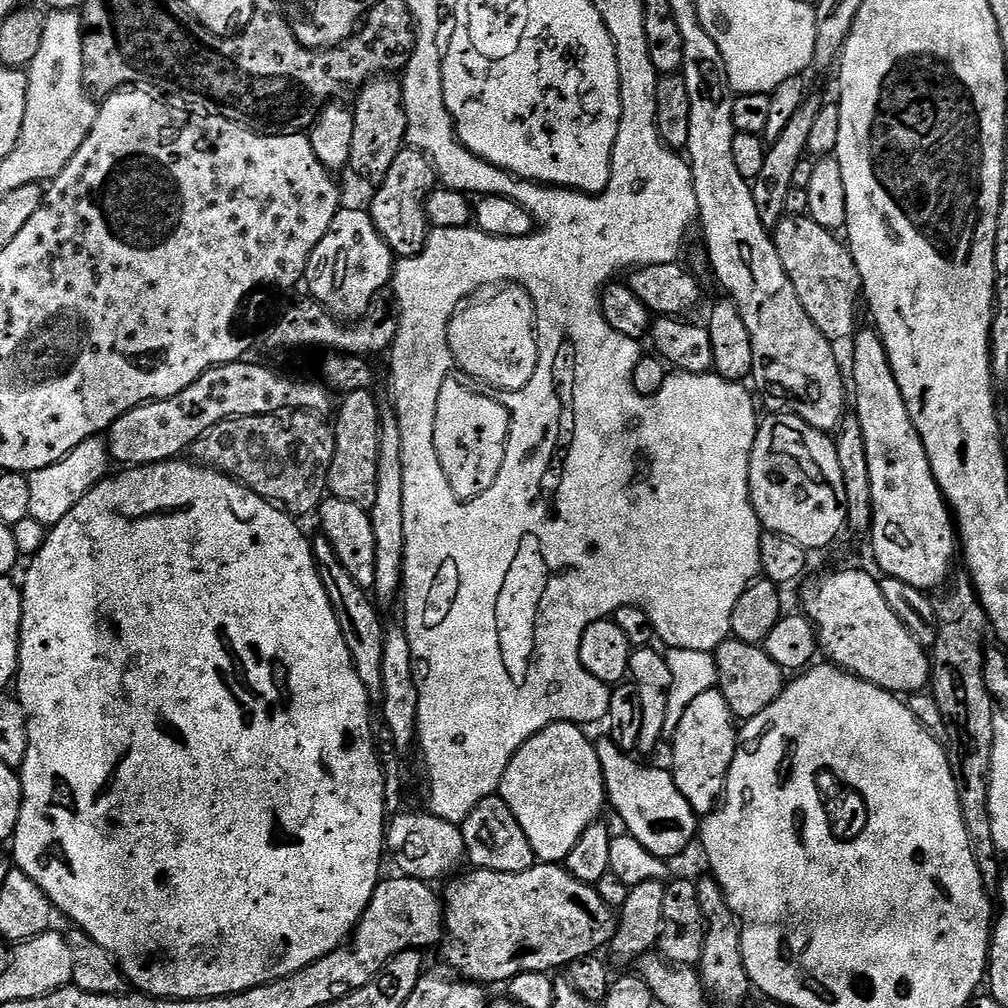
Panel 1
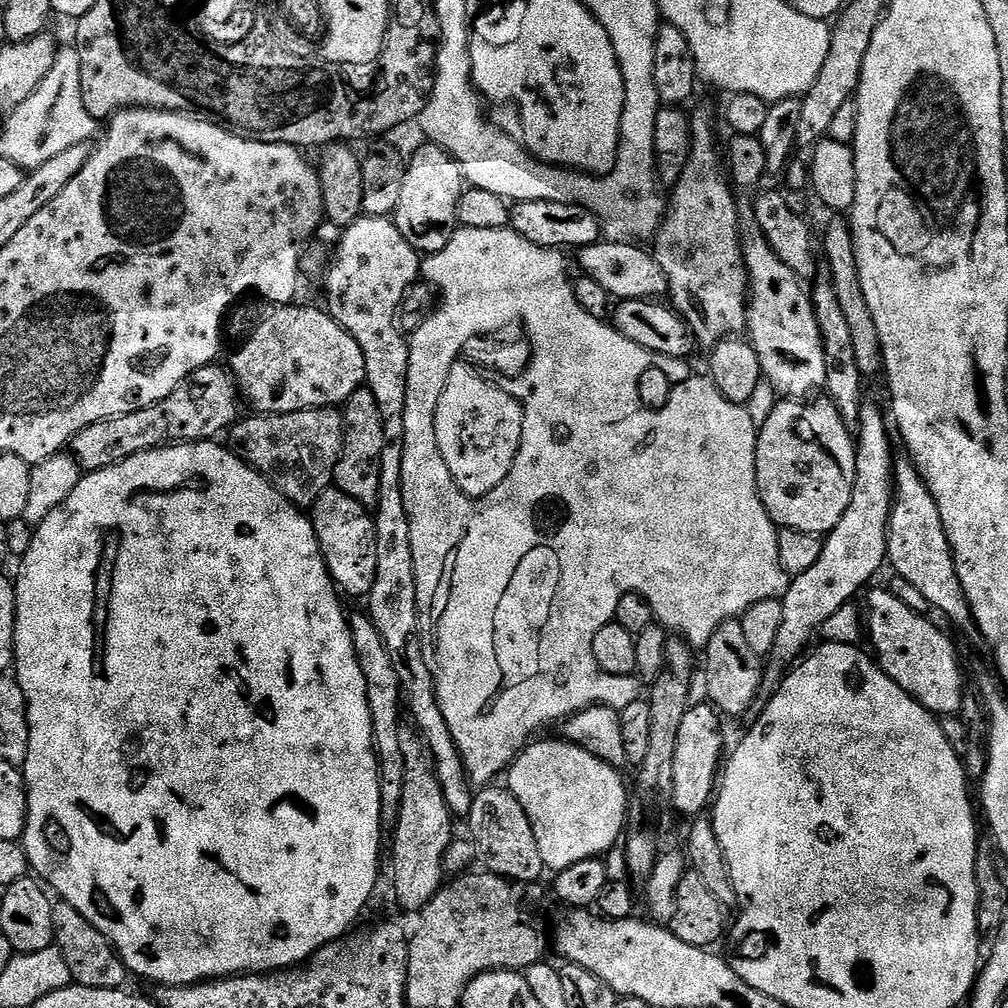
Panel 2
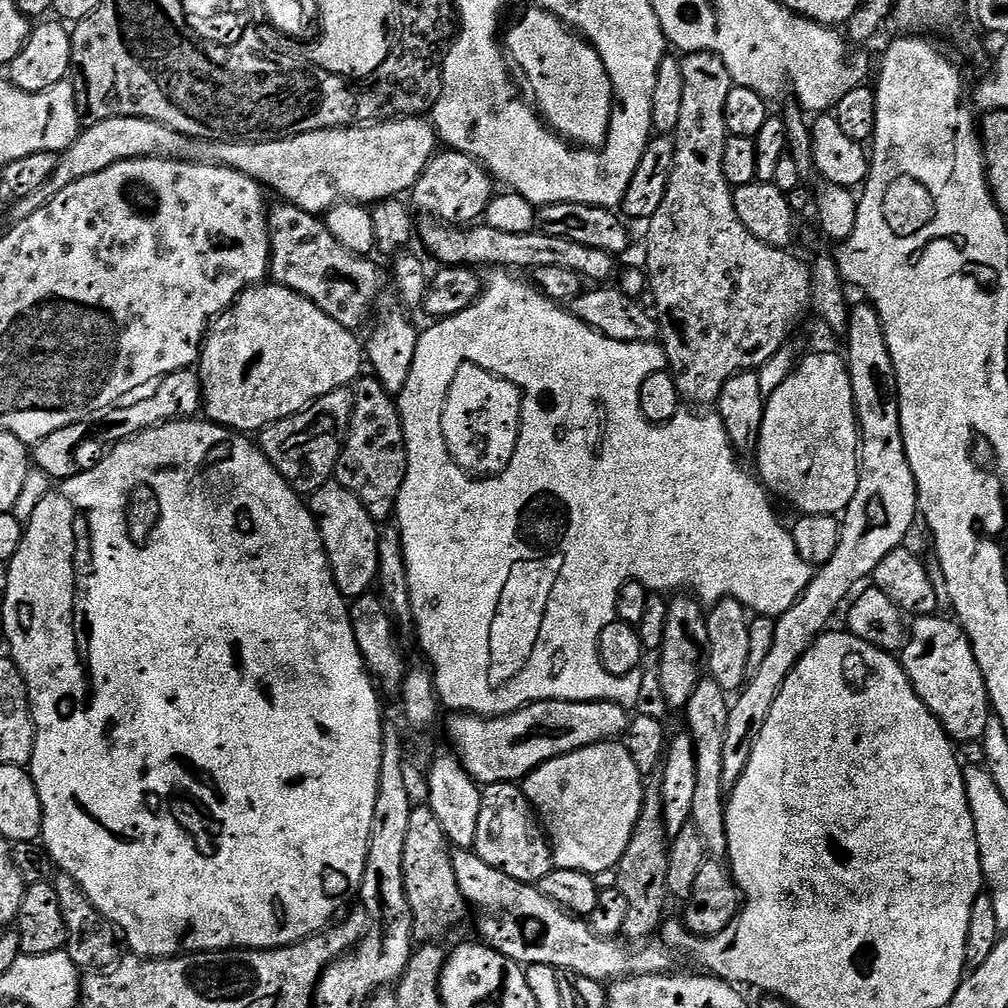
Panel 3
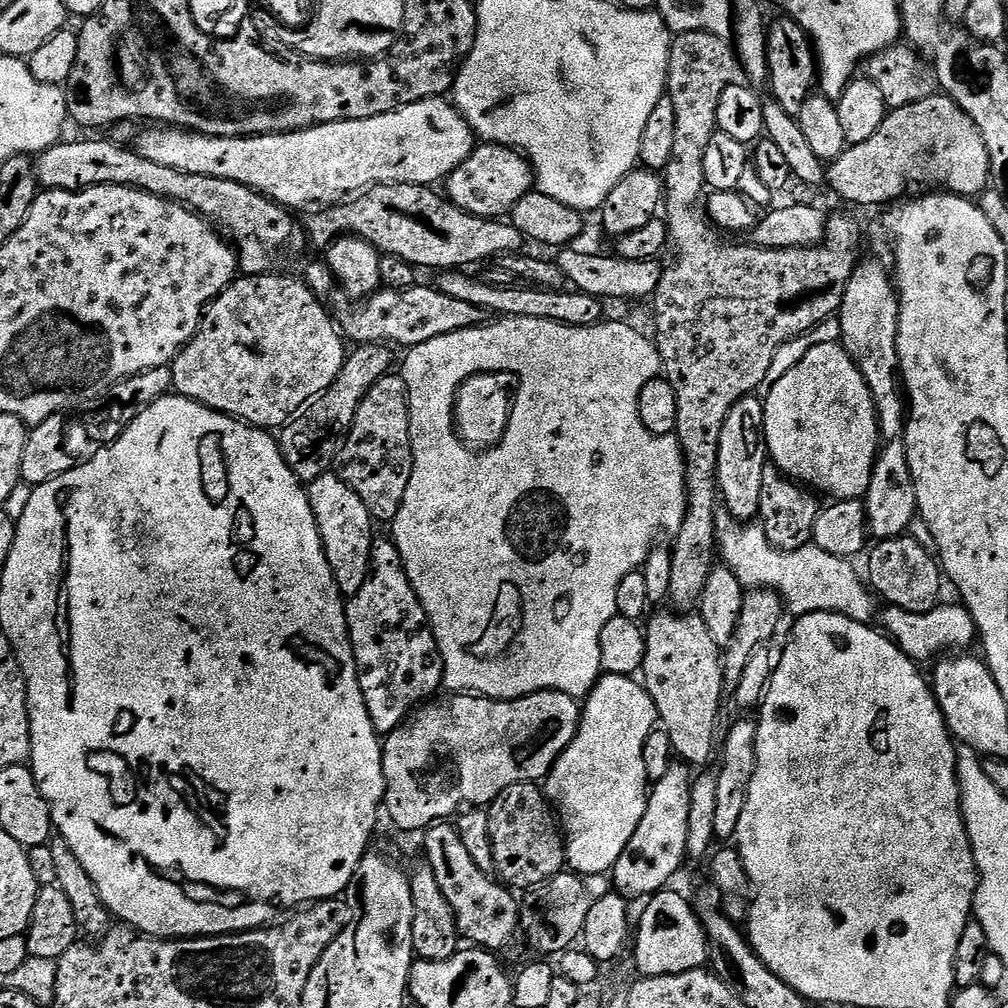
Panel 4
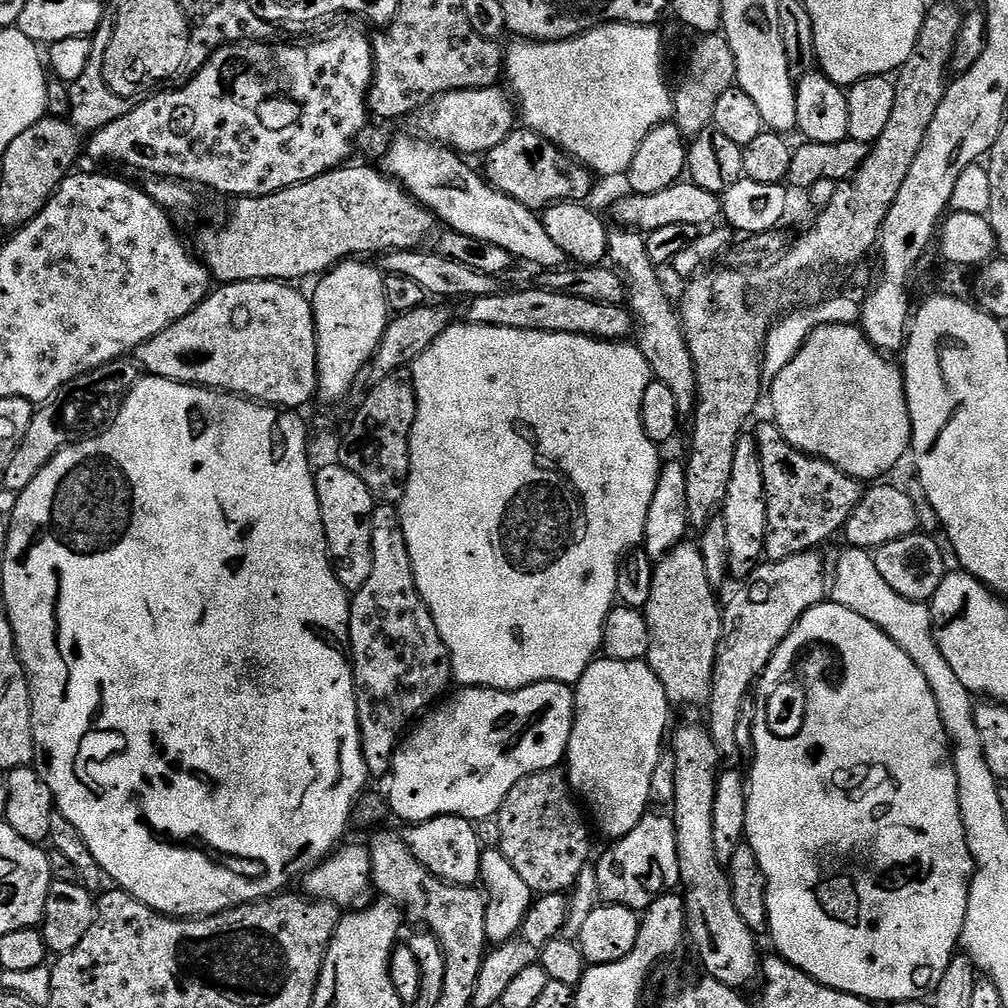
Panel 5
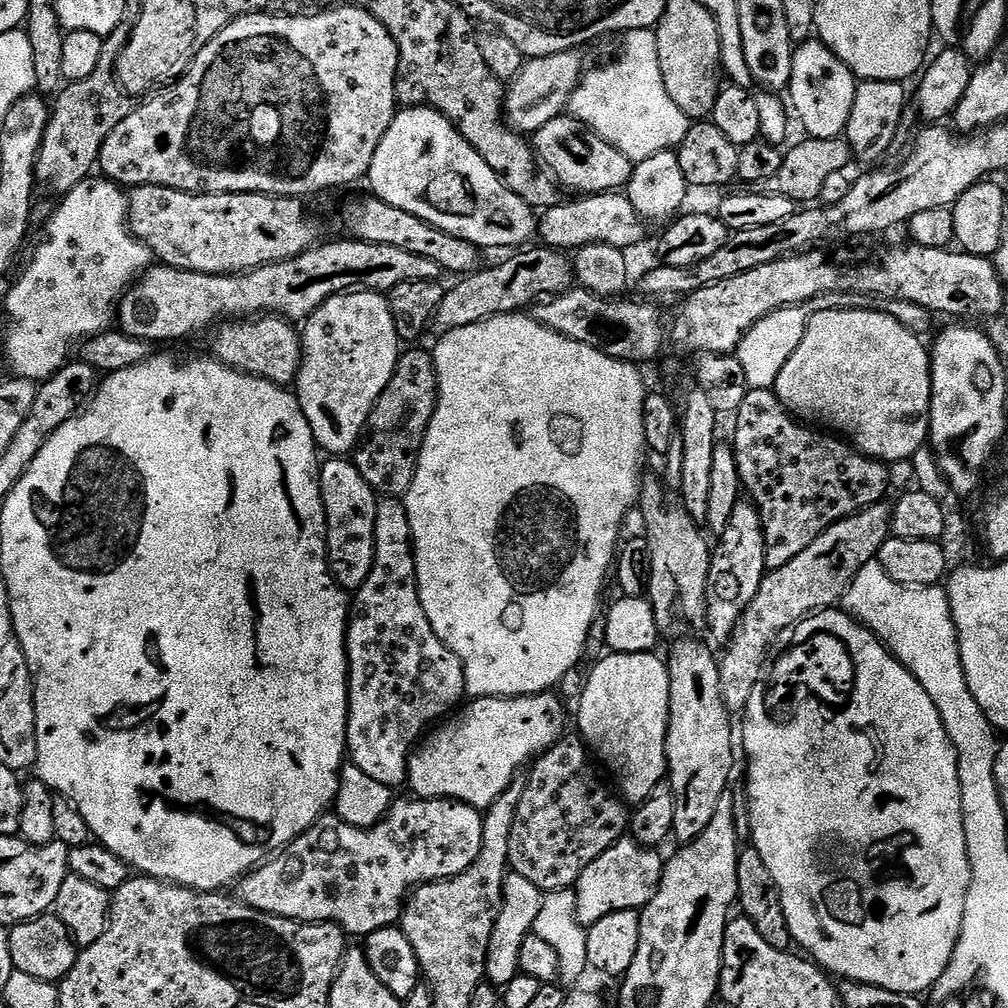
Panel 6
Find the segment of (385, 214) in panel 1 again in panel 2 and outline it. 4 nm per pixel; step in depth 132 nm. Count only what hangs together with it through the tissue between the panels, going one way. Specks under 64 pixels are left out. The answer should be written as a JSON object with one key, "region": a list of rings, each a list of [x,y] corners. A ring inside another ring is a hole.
{"region":[[[431,142],[424,145],[407,161],[402,182],[402,195],[394,219],[398,230],[421,254],[440,252],[452,241],[452,235],[458,231],[458,202],[466,190],[464,171],[444,148]]]}

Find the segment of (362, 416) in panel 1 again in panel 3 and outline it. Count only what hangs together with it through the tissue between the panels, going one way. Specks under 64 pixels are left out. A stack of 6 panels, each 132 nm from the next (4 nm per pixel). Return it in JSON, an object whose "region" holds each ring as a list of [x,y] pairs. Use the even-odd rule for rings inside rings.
{"region":[[[365,375],[354,384],[352,420],[348,423],[348,434],[336,463],[335,483],[355,494],[366,505],[373,520],[391,521],[407,465],[404,431],[400,425],[397,401],[393,393],[387,392],[375,376]]]}

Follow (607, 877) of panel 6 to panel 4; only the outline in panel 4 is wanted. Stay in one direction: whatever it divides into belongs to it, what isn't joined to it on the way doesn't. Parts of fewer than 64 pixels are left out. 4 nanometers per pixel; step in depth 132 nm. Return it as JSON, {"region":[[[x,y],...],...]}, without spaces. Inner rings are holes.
{"region":[[[673,766],[666,778],[655,781],[648,793],[646,814],[638,822],[634,838],[622,850],[618,862],[612,867],[610,880],[615,891],[625,898],[644,896],[651,898],[669,886],[672,875],[680,868],[680,863],[688,856],[688,827],[690,826],[690,790],[693,773],[684,766]]]}

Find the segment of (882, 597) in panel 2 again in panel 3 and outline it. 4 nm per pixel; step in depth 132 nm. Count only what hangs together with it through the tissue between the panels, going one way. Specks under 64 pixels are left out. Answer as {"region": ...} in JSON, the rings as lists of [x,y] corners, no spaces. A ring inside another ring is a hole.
{"region":[[[940,615],[918,616],[911,621],[898,659],[922,702],[940,719],[953,741],[979,741],[990,719],[988,687],[964,629],[955,619]]]}

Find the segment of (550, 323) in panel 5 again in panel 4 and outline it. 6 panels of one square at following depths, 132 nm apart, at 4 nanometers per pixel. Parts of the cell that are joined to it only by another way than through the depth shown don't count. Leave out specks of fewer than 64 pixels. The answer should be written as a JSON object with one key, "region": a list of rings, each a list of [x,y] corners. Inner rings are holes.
{"region":[[[381,287],[356,306],[353,312],[345,314],[344,324],[342,320],[342,332],[353,345],[401,344],[401,349],[407,350],[422,342],[430,342],[430,338],[442,338],[458,330],[478,328],[485,323],[485,320],[485,309],[474,306],[474,302],[462,302],[458,298],[450,298],[450,294],[446,294],[439,287]]]}

